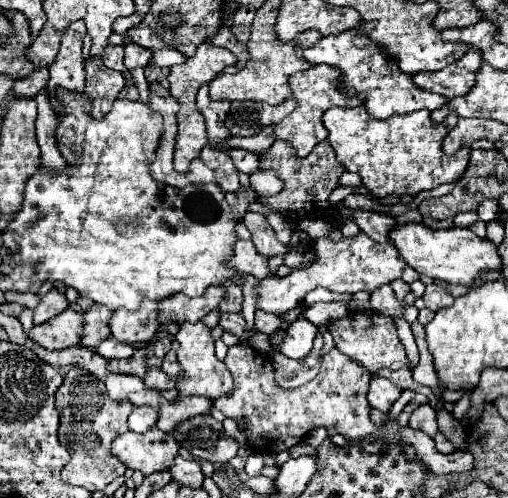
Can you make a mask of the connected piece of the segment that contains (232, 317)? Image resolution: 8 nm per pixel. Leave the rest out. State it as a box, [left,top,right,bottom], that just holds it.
[219,312,257,340]

